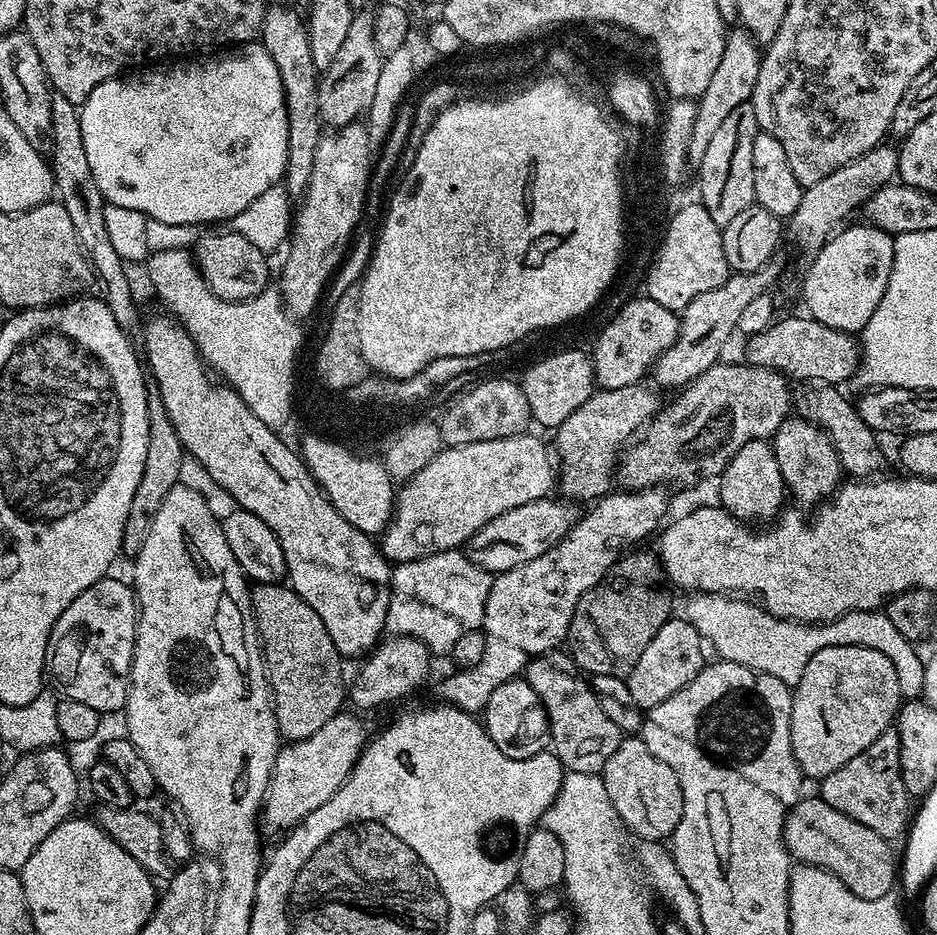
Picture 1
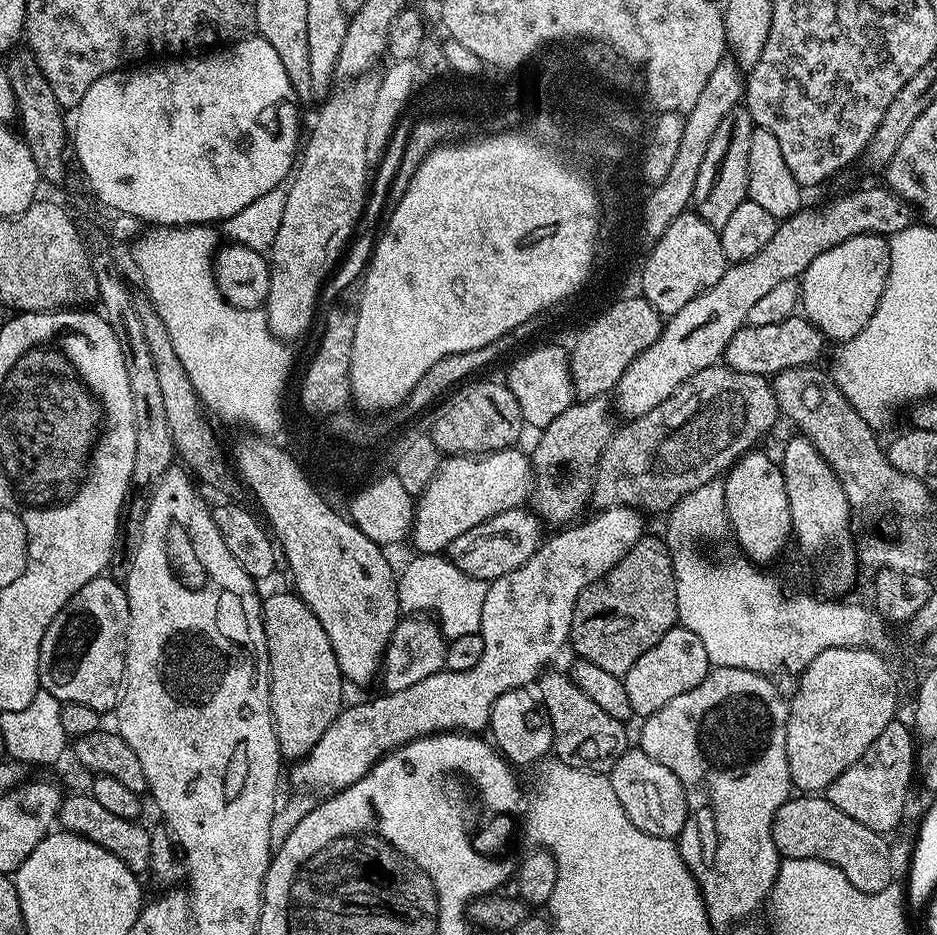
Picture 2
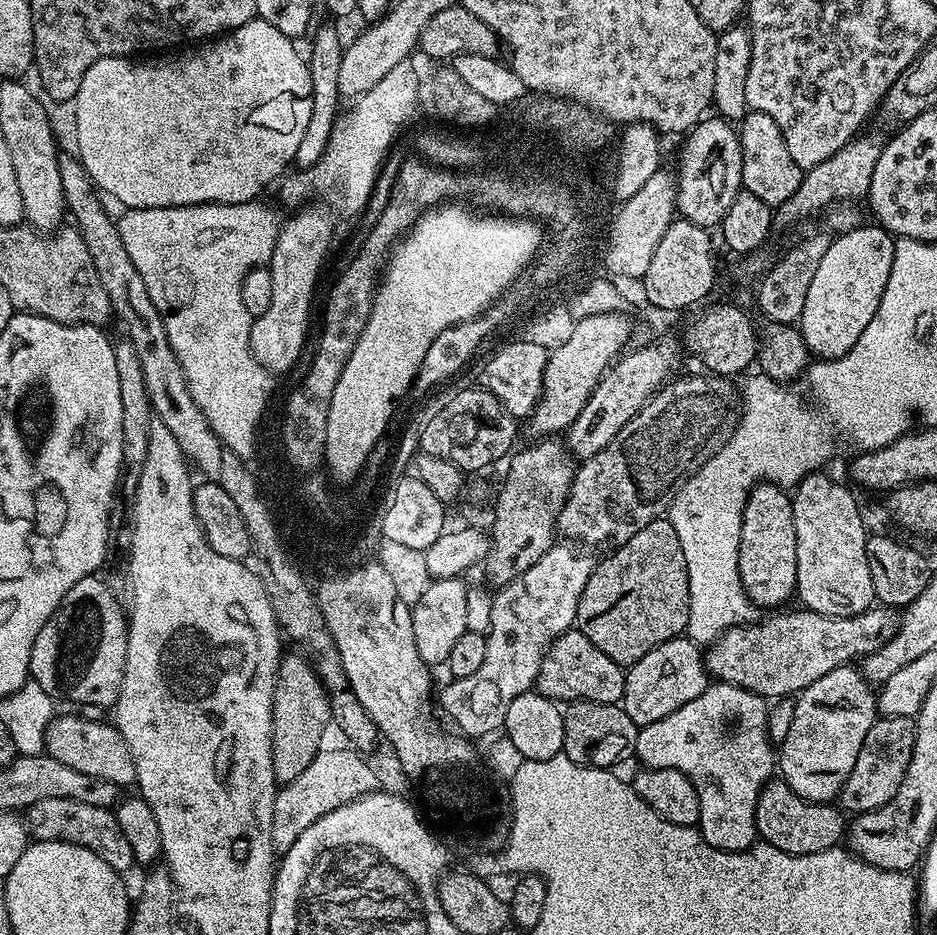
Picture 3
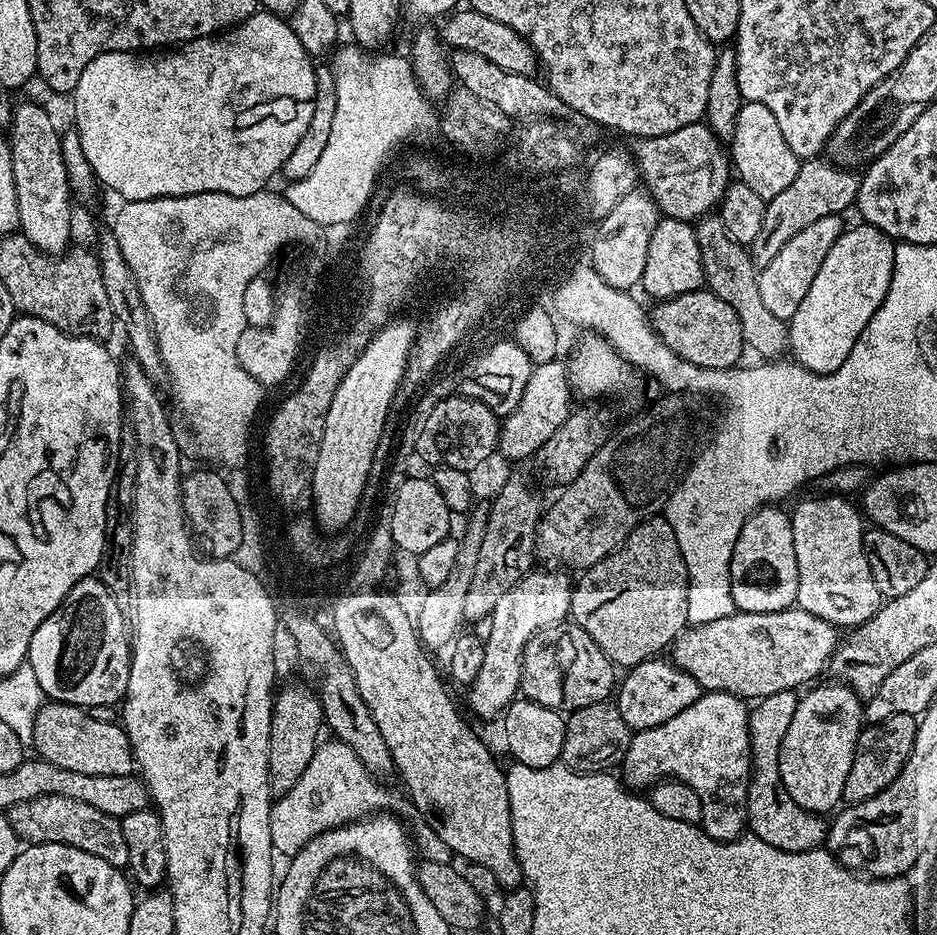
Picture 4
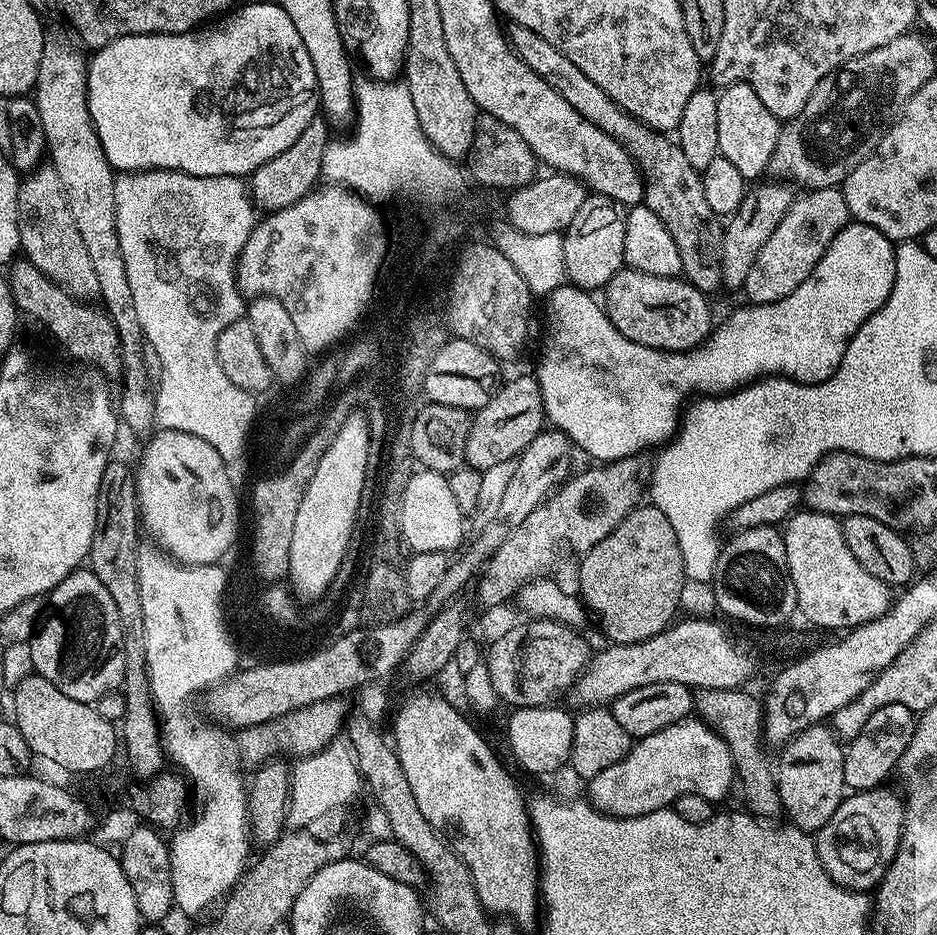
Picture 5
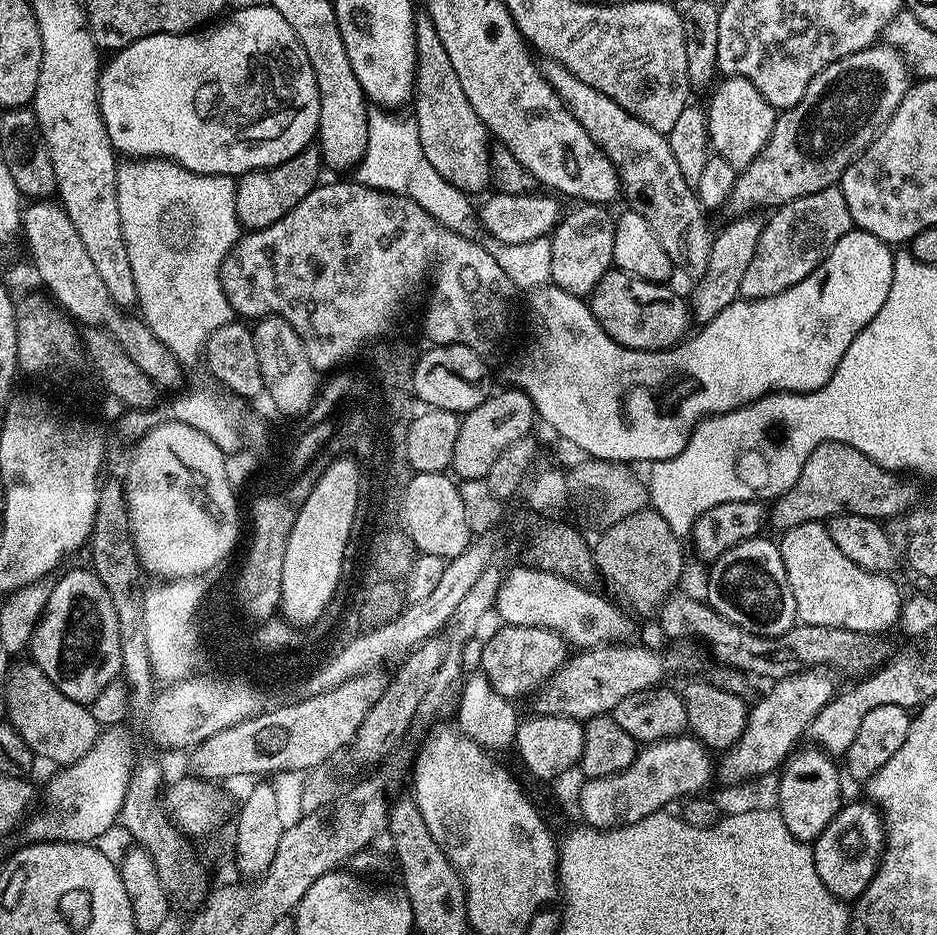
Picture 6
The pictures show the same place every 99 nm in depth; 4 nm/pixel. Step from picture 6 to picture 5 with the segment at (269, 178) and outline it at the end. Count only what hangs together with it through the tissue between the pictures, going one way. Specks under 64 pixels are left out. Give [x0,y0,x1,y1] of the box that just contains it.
[250,114,330,210]

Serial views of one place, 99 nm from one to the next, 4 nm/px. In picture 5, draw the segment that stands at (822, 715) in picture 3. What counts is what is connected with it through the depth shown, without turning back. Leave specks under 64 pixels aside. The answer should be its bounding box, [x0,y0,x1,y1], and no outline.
[774,722,845,834]

